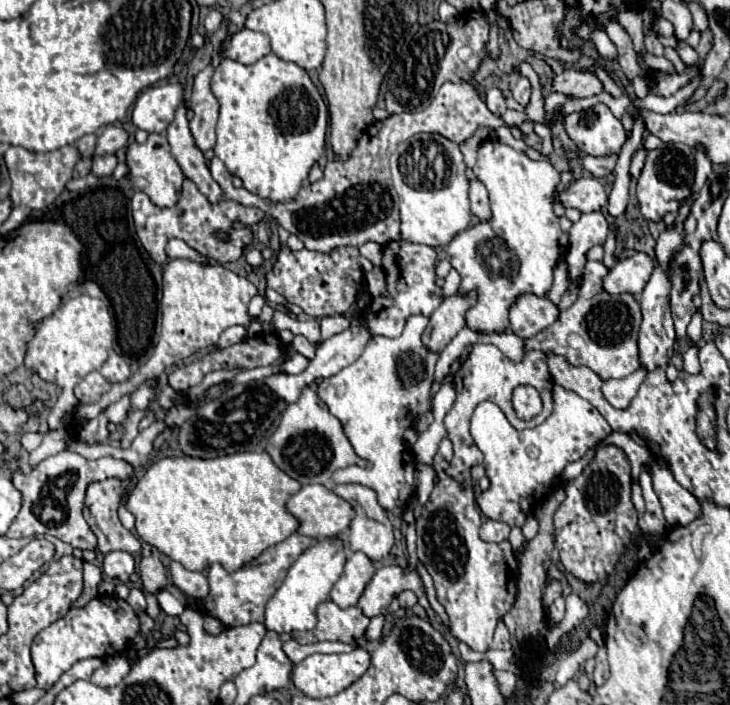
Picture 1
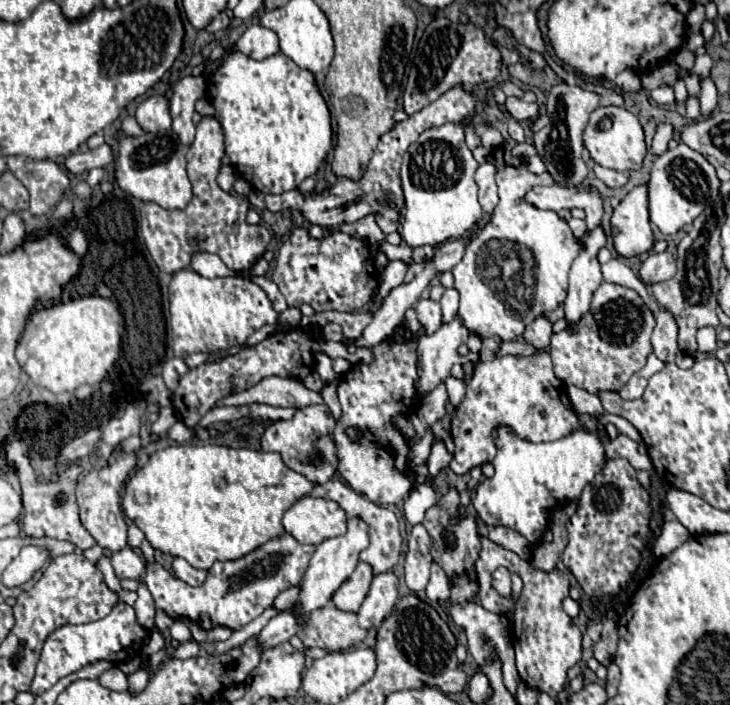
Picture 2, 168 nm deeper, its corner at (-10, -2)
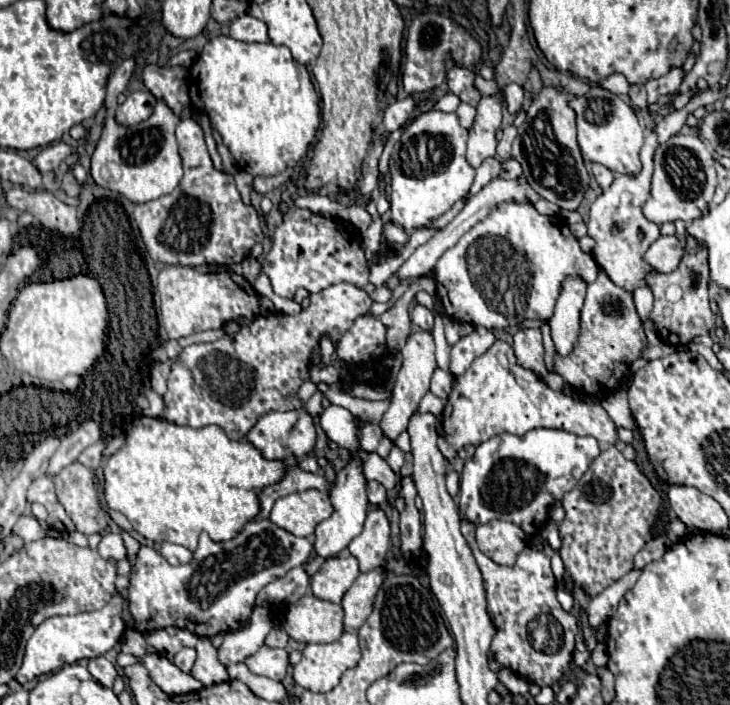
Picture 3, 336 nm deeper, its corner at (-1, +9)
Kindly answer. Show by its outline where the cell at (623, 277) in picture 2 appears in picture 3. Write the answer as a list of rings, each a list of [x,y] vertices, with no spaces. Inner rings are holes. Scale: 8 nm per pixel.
[[[642,285],[638,289],[638,293],[634,293],[634,303],[636,303],[636,311],[642,319],[646,319],[652,311],[652,305],[654,305],[654,297],[652,297],[652,291],[648,285]]]

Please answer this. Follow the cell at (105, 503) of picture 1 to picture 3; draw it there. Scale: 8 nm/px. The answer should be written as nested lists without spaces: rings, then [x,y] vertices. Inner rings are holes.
[[[70,463],[54,475],[58,499],[76,529],[84,535],[104,533],[108,529],[108,513],[100,507],[94,477],[96,473],[82,463]]]

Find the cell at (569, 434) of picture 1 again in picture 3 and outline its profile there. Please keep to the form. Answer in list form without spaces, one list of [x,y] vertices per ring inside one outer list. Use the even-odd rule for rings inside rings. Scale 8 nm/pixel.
[[[532,429],[526,435],[510,435],[500,433],[486,443],[482,443],[474,457],[466,461],[460,475],[460,511],[474,525],[482,525],[492,519],[502,519],[518,525],[528,537],[540,533],[544,523],[548,521],[548,511],[554,503],[558,503],[564,493],[574,489],[580,477],[586,473],[590,463],[598,457],[600,447],[594,437],[580,437],[568,431],[558,429]]]

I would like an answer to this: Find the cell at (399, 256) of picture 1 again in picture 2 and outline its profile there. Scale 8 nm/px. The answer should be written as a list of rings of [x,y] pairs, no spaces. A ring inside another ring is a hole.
[[[423,298],[423,300],[417,302],[415,312],[417,312],[417,320],[423,326],[427,336],[431,336],[441,326],[441,306],[439,306],[439,302]]]

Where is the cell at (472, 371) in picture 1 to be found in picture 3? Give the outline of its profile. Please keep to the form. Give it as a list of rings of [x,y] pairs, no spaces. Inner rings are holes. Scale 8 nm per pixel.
[[[496,341],[482,357],[476,357],[466,373],[454,379],[452,393],[442,411],[442,435],[460,451],[466,445],[478,447],[498,433],[524,435],[538,427],[564,429],[576,435],[592,435],[602,443],[618,445],[618,427],[600,405],[574,401],[550,389],[540,375],[516,363],[512,345]]]

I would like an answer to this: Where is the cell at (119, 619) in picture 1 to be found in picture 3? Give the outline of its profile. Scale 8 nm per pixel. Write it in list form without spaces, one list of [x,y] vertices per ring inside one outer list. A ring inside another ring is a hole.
[[[114,593],[112,599],[98,611],[46,619],[42,625],[36,627],[34,635],[30,637],[30,641],[26,645],[24,663],[16,675],[16,681],[20,685],[26,685],[40,675],[56,673],[58,669],[64,667],[64,663],[78,663],[82,659],[94,659],[94,657],[104,655],[114,645],[118,645],[122,639],[122,633],[126,629],[122,611],[124,611],[124,599],[118,593]]]

